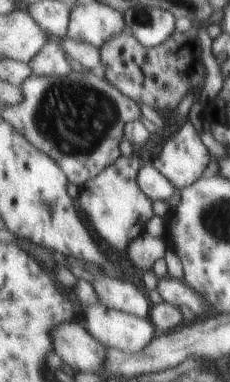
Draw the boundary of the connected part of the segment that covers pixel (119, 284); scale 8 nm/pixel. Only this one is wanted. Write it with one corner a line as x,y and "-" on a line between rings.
105,274
95,276
91,286
99,302
106,307
149,319
151,312
149,308
153,308
153,304
141,286
122,281
118,277
105,276

